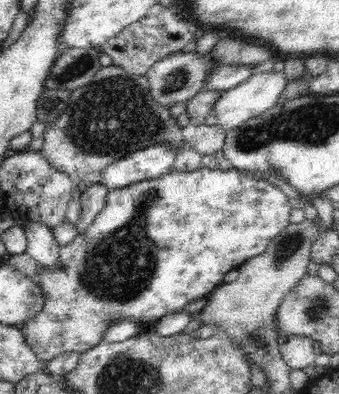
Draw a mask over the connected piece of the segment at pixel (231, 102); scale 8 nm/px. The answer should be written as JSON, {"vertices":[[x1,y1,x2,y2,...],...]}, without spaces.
{"vertices":[[283,71,253,74,237,87,224,91,215,100,212,115,224,130,237,129,247,119,275,106,287,84]]}

